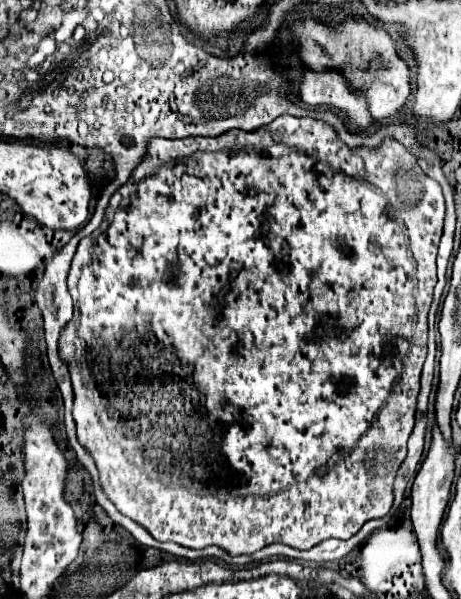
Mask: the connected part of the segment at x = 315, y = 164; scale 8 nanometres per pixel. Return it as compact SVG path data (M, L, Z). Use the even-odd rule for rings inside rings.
M281 115L281 117L277 117L277 119L275 119L275 121L273 121L273 123L271 123L271 125L265 125L265 127L261 127L261 129L257 129L257 131L253 131L253 133L247 133L247 131L241 131L241 129L231 129L231 131L227 131L227 133L223 133L223 135L219 135L219 137L187 137L187 139L179 139L179 141L171 141L171 139L155 139L155 141L153 141L153 143L177 143L177 147L173 147L173 159L157 159L157 157L151 157L151 153L153 153L153 149L151 149L151 143L149 143L149 155L147 155L147 157L145 157L145 159L143 159L143 161L141 161L141 165L137 165L137 169L135 169L135 171L133 171L133 175L131 175L131 177L129 177L129 181L127 181L127 183L125 183L125 185L123 185L123 187L121 187L121 189L119 189L119 191L117 191L117 193L115 193L115 195L113 195L113 197L111 197L111 203L109 203L109 209L115 209L115 215L113 215L113 221L111 221L111 225L109 225L109 227L107 227L107 231L105 231L105 233L101 233L101 235L99 235L99 237L97 237L97 239L95 239L95 243L93 243L93 253L91 253L91 263L89 263L89 265L87 265L87 267L85 267L85 269L83 269L83 273L81 273L81 277L79 277L79 311L81 311L81 317L77 317L77 315L75 315L75 319L73 319L73 321L71 321L71 325L67 325L67 327L65 327L65 331L63 331L63 337L61 337L61 343L59 343L59 355L61 355L61 357L63 357L63 359L67 359L67 361L69 361L69 373L71 373L71 383L73 383L73 393L75 393L75 401L73 401L73 419L75 419L75 423L77 423L77 439L79 439L79 441L81 441L81 445L85 445L85 447L87 447L87 451L89 451L89 453L91 453L91 457L93 457L93 459L95 459L95 463L97 463L97 469L99 469L99 473L101 473L101 485L103 485L103 487L105 487L105 493L107 493L107 495L109 495L109 499L111 499L111 501L113 501L113 503L115 503L115 507L117 507L117 509L119 509L119 511L121 511L121 513L123 513L123 515L127 515L127 517L131 517L131 519L133 519L133 521L135 521L135 523L139 523L139 525L141 525L141 527L145 527L145 529L147 529L147 531L149 531L149 533L151 533L151 535L153 535L153 537L155 537L155 539L157 539L157 541L173 541L173 543L179 543L179 545L183 545L183 547L189 547L189 549L203 549L203 547L209 547L209 545L219 545L219 547L223 547L223 549L225 549L225 551L231 551L231 555L245 555L245 553L255 553L255 551L259 551L259 549L263 549L263 547L265 547L265 545L269 545L269 543L283 543L283 545L289 545L289 547L295 547L295 549L311 549L311 547L313 547L313 545L317 545L317 543L321 543L321 541L323 541L323 539L329 539L329 537L335 537L335 539L349 539L349 537L353 537L353 535L355 535L355 533L357 533L357 531L359 531L359 529L361 529L361 527L363 527L363 523L365 523L365 521L369 521L369 519L377 519L377 517L385 517L385 515L387 515L387 513L389 513L389 509L391 509L391 503L393 503L393 479L395 479L395 473L397 473L397 469L399 469L399 465L401 465L401 463L403 463L403 461L405 461L405 455L407 455L407 439L409 439L409 435L411 435L411 431L413 431L413 427L415 427L415 409L417 409L417 397L419 397L419 389L421 389L421 383L419 383L419 379L421 379L421 372L422 372L422 368L423 368L423 364L424 364L424 362L425 362L425 359L426 359L426 356L427 356L427 336L428 336L428 313L429 313L429 309L430 309L430 306L431 306L431 299L433 299L433 287L435 287L435 283L437 283L437 271L435 271L435 257L437 257L437 247L439 247L439 241L441 241L441 235L443 235L443 215L445 215L445 203L443 203L443 193L441 193L441 187L439 187L439 185L437 185L437 183L433 183L433 179L429 179L429 177L427 177L427 175L425 175L425 173L421 173L421 169L419 169L419 167L417 167L417 163L415 163L415 159L413 159L413 155L409 155L409 151L407 151L407 149L405 149L405 147L403 147L403 145L401 145L401 143L397 143L397 141L393 141L393 139L385 139L385 141L383 141L383 145L381 145L381 147L379 147L379 149L375 149L375 151L369 151L369 149L357 149L357 151L349 151L349 147L345 147L345 145L341 145L341 141L339 141L339 139L337 139L337 135L335 135L335 131L333 131L333 129L331 129L331 127L325 127L325 123L321 123L321 121L317 121L317 119L309 119L309 117L301 117L301 119L299 119L299 117L289 117L289 115ZM193 375L195 375L195 379L197 379L197 381L195 381L195 383L197 383L197 387L199 387L199 399L193 399ZM197 401L199 401L199 403L201 403L201 405L205 405L205 409L207 409L207 415L211 415L211 417L209 417L209 421L211 421L211 423L213 423L213 425L215 425L215 421L217 421L217 423L219 423L219 421L223 421L223 423L225 423L225 421L227 421L227 419L229 419L229 417L231 417L231 419L233 419L233 421L227 421L227 423L225 423L225 425L223 425L223 427L225 427L225 429L197 429L197 427L191 427L191 425L197 425ZM225 403L227 403L227 405L231 405L231 409L233 409L233 411L231 411L231 413L229 413L229 415L225 415L225 417L219 417L219 419L217 419L217 417L213 417L213 413L219 413L219 411L221 411L221 407L225 407Z

